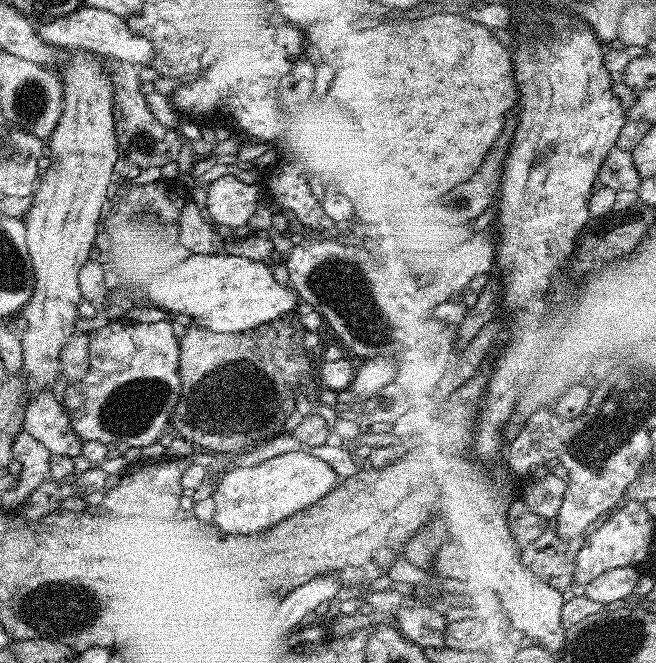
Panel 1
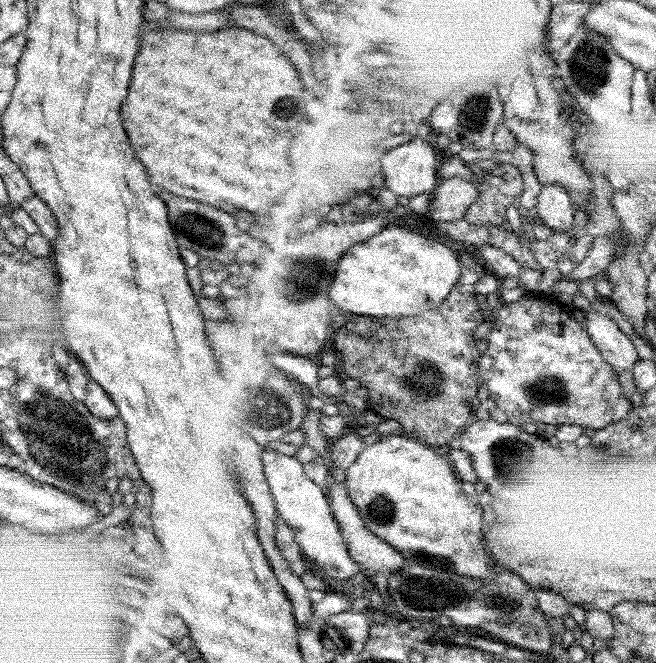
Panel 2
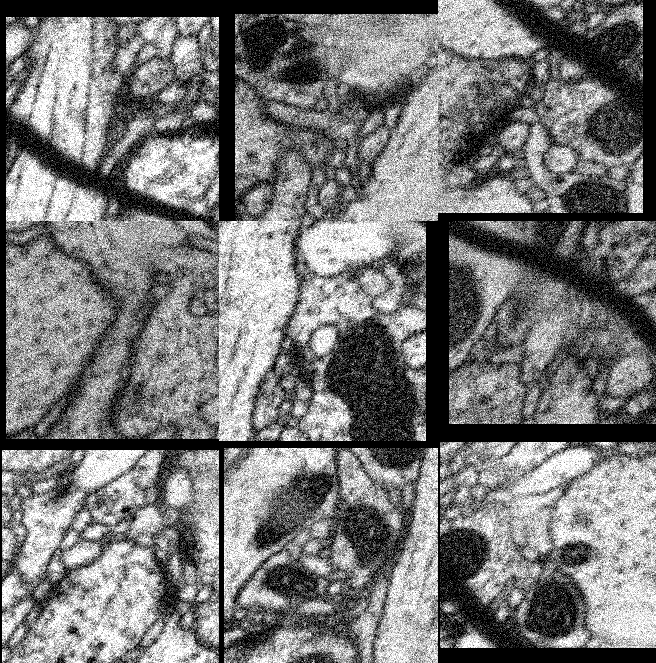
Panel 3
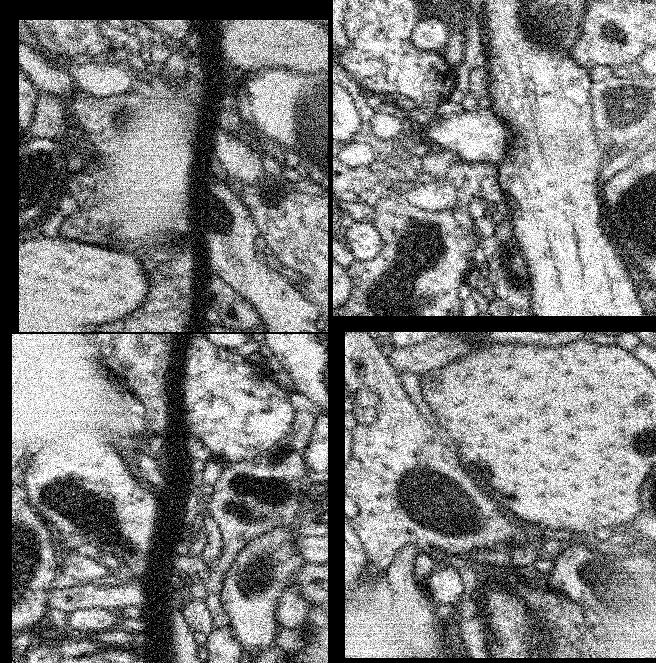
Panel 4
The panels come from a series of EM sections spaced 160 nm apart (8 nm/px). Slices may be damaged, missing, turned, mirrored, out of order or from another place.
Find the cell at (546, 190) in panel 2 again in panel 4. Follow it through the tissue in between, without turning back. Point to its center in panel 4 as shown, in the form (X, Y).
(241, 163)

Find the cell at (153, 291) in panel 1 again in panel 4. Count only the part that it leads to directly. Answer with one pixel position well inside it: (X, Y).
(52, 283)

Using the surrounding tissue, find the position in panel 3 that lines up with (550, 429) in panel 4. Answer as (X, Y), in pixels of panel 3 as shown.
(21, 329)

